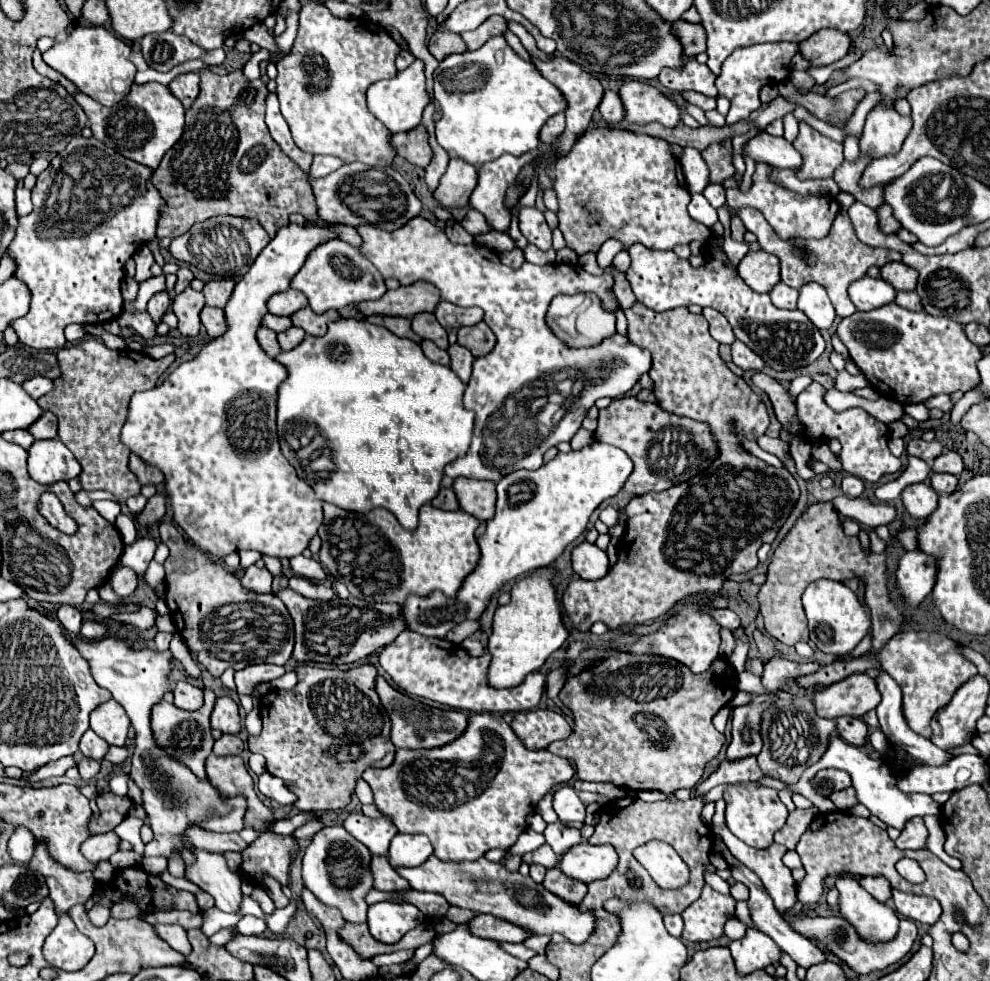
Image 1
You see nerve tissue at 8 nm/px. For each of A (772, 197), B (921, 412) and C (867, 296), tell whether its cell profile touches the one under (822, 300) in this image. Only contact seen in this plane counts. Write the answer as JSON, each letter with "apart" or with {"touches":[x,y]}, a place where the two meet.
{"A":"apart","B":"apart","C":"apart"}

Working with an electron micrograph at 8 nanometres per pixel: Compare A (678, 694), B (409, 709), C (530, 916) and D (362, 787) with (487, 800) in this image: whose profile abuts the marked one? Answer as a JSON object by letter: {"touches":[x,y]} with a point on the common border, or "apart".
{"A":{"touches":[563,757]},"B":{"touches":[443,745]},"C":{"touches":[456,861]},"D":{"touches":[370,788]}}

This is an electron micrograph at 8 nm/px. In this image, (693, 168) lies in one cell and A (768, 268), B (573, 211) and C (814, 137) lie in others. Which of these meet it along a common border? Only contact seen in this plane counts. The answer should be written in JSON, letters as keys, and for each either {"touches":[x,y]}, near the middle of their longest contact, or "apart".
{"A":"apart","B":{"touches":[684,177]},"C":"apart"}

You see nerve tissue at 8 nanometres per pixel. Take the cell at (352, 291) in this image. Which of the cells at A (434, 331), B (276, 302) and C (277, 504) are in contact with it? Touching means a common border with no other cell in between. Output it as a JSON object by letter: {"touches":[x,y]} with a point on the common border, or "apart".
{"A":"apart","B":{"touches":[301,292]},"C":{"touches":[307,257]}}

